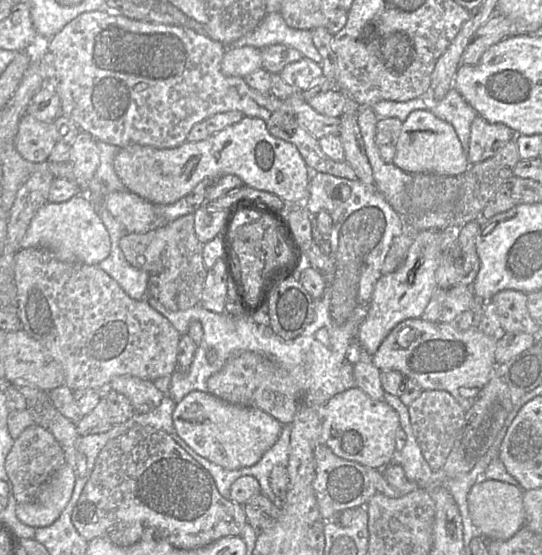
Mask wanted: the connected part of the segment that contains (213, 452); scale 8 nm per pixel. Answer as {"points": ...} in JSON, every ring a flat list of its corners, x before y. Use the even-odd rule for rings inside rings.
{"points":[[192,391,176,403,173,424,177,434,199,455,234,470,252,466,277,441,282,424,269,413,240,406,203,391]]}

